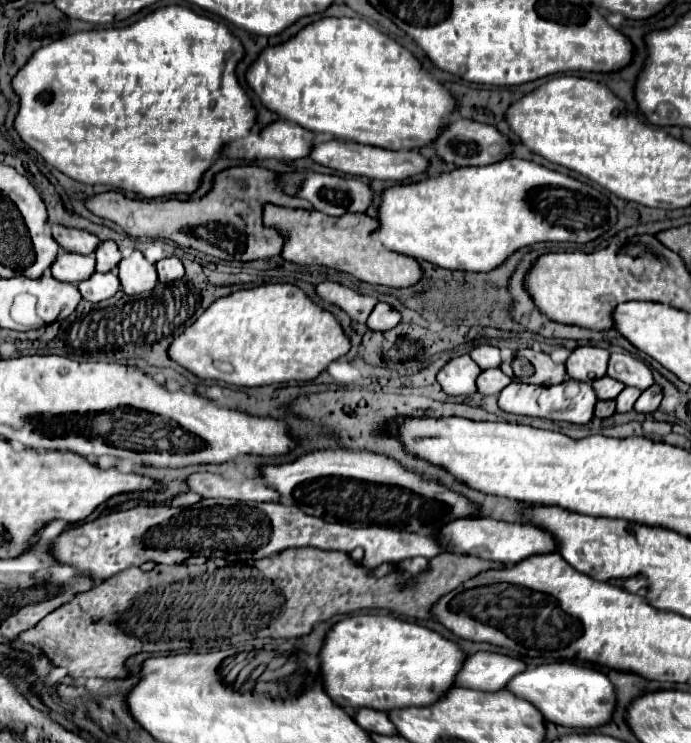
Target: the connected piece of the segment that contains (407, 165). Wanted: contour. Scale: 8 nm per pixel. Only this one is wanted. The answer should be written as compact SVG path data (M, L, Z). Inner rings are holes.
M329 139L329 141L319 141L311 147L309 157L329 169L355 175L355 177L369 177L369 179L383 179L383 181L403 181L407 177L413 177L417 173L423 173L429 165L425 157L421 157L417 151L389 151L383 147L373 147L373 145L363 145L355 141L339 141L339 139Z

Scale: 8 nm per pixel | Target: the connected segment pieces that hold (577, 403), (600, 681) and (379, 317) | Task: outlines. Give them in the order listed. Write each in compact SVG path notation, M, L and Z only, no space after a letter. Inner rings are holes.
M565 379L559 385L553 387L541 387L541 385L523 385L523 383L509 383L507 389L499 393L499 407L513 415L529 415L529 417L541 417L549 421L567 421L575 425L585 425L593 419L597 397L589 383Z
M543 663L521 671L507 683L507 691L533 703L547 721L565 727L599 727L611 719L615 691L607 675L577 663Z
M377 303L371 315L367 317L367 327L373 331L387 331L393 329L401 321L401 315L389 307L387 303Z

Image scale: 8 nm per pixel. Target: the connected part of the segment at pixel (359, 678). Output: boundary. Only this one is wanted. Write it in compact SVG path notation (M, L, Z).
M353 615L337 621L327 631L319 657L323 687L333 703L343 709L371 707L377 711L389 711L397 707L427 707L435 703L443 691L453 687L455 671L459 671L459 663L463 663L465 653L453 641L423 625L409 623L393 615Z

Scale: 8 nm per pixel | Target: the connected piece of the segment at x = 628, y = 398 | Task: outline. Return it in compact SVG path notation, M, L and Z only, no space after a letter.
M625 387L625 389L619 393L619 397L615 399L615 401L617 401L617 413L627 413L627 411L631 411L633 405L635 405L635 401L639 399L639 395L641 395L641 389Z

